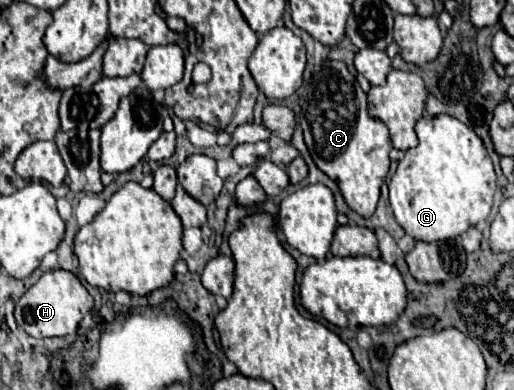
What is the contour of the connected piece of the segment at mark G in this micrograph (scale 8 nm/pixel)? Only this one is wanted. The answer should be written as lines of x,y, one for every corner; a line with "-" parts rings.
439,114
435,118
423,116
415,124
415,132
419,138
417,148
405,152
403,160
397,166
397,172
389,182
389,200
391,200
393,214
397,222
403,226
403,230
415,240
437,242
437,240
457,238
467,228
485,220
491,210
495,180
497,180
491,158
481,138
453,116
447,116
447,114

